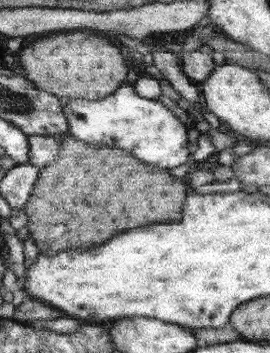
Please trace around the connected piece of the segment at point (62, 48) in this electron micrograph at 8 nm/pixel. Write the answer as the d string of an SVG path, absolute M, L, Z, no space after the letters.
M92 30L58 32L44 36L19 53L24 74L40 89L48 89L58 97L76 97L96 101L105 98L126 84L128 65L122 49Z

